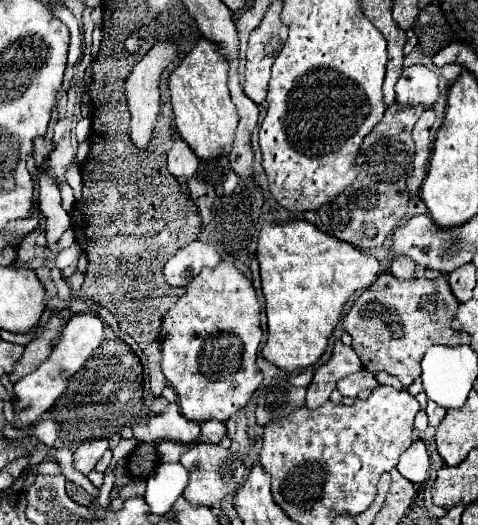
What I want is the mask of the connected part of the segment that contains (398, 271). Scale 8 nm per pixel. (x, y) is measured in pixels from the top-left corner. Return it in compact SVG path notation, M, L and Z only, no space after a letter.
M394 260L392 266L390 266L390 274L396 280L414 280L416 278L414 264L410 260Z

